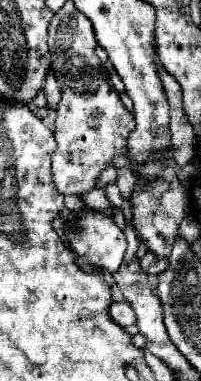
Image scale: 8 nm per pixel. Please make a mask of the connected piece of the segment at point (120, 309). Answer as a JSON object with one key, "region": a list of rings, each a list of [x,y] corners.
{"region":[[[123,301],[123,303],[111,303],[109,305],[109,317],[121,325],[121,327],[129,327],[135,323],[135,315],[133,315],[133,309]]]}

